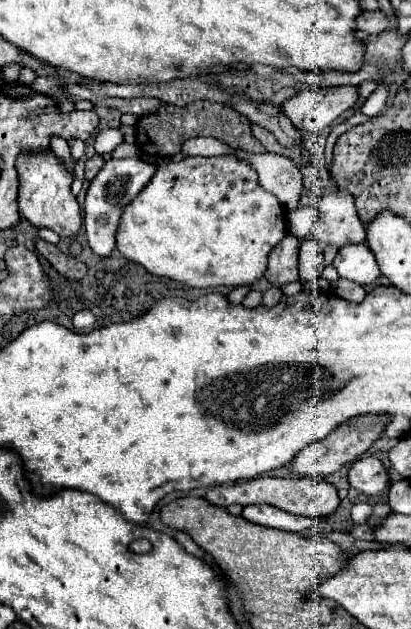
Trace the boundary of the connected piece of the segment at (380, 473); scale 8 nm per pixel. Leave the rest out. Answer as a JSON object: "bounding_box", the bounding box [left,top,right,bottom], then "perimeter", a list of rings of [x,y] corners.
{"bounding_box":[349,456,389,498],"perimeter":[[[363,456],[349,468],[349,484],[367,496],[383,498],[389,486],[389,474],[379,458]]]}

